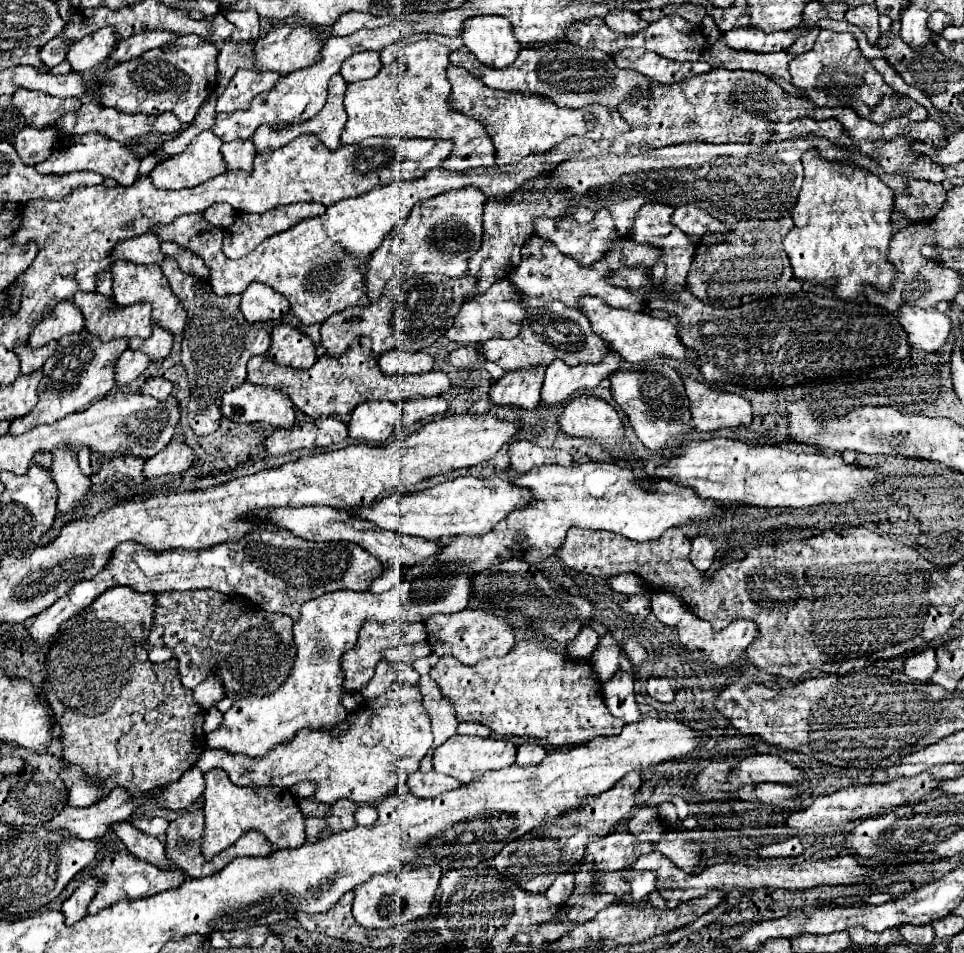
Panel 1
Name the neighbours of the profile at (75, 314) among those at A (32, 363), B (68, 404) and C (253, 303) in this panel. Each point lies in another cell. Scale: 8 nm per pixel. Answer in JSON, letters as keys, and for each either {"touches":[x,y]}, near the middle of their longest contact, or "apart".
{"A":{"touches":[40,345]},"B":{"touches":[70,333]},"C":"apart"}

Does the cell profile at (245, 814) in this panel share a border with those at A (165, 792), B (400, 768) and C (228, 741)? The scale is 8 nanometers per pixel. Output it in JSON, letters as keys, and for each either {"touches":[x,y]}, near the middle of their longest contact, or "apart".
{"A":{"touches":[204,787]},"B":{"touches":[244,786]},"C":"apart"}

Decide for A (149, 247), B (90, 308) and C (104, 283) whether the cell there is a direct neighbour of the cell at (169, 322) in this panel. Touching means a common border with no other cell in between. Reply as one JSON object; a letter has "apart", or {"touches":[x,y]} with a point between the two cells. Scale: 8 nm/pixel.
{"A":{"touches":[135,263]},"B":{"touches":[140,301]},"C":{"touches":[111,286]}}

